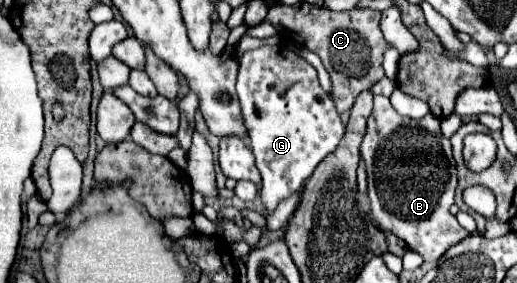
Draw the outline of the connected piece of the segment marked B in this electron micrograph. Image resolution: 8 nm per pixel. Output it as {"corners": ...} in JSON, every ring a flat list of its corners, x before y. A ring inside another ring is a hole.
{"corners":[[377,95,373,111,367,119,367,133,361,143,361,157,367,165,369,179,369,199,371,199,371,217,373,221,403,239,409,249,417,251,425,261,437,261,453,243,465,239,469,231,465,231,455,215,451,215,449,207,455,203,457,189,457,163,451,153,451,143,441,137,441,121,431,113,423,119,415,121,399,115,387,97]]}

